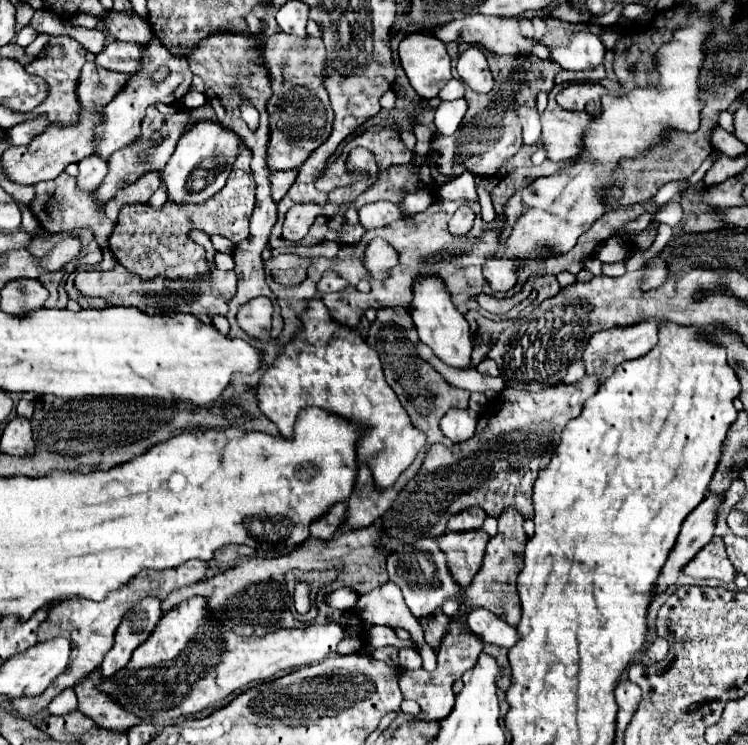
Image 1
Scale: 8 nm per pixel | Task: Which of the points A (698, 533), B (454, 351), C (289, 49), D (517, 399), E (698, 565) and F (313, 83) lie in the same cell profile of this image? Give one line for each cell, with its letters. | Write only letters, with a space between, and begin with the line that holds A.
A
B
C F
D
E

